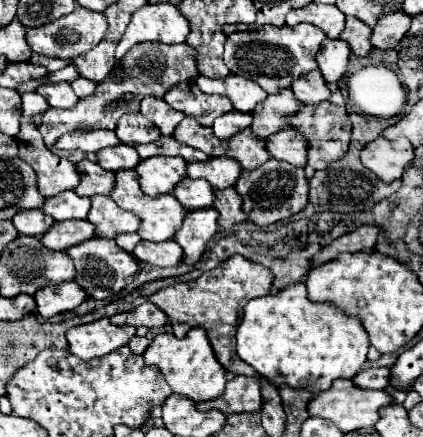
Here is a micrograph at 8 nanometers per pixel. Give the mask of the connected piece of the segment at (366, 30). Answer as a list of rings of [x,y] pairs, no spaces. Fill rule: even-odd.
[[[347,17],[345,19],[345,29],[341,33],[341,39],[345,39],[351,45],[351,51],[359,57],[367,57],[373,49],[371,41],[371,27],[367,27],[365,23],[361,23],[355,17]]]

